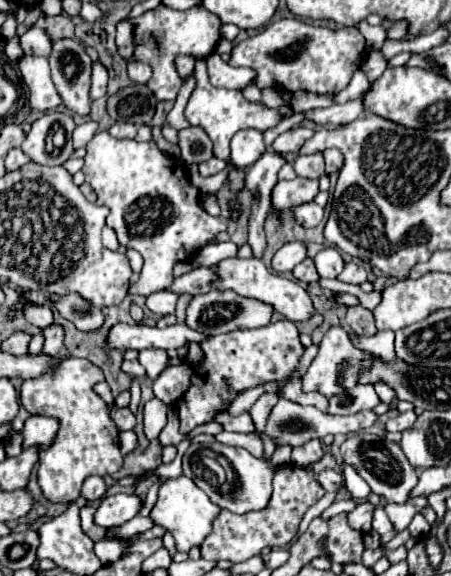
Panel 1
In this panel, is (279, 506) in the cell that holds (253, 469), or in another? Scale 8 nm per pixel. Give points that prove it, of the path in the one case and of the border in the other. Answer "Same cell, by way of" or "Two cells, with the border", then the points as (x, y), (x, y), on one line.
Two cells, with the border (221, 509), (229, 510), (230, 512), (233, 512), (237, 515), (244, 515), (248, 512), (253, 511), (264, 511), (269, 506), (273, 494), (274, 471)

